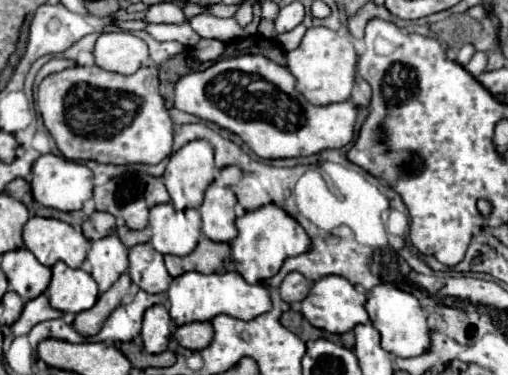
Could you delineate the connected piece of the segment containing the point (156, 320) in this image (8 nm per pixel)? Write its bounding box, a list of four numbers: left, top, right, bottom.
[143,305,171,353]

